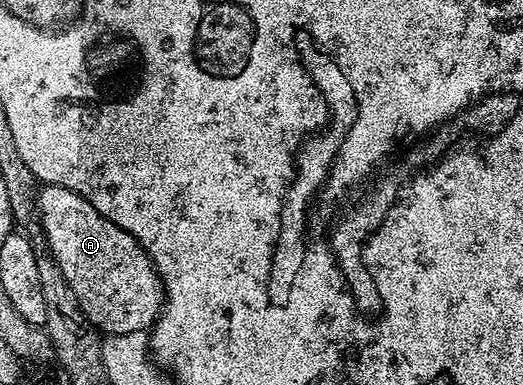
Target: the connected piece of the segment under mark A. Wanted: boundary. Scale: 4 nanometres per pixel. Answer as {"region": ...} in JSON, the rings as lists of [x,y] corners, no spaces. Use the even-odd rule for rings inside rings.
{"region":[[[54,184],[44,185],[37,194],[37,210],[45,237],[49,243],[49,254],[55,258],[59,270],[63,270],[63,278],[67,278],[67,286],[75,294],[83,314],[102,334],[131,334],[152,329],[157,317],[161,315],[163,289],[156,268],[143,246],[127,234],[115,222],[103,218],[95,206],[87,198],[75,194],[75,190],[67,190]]]}

